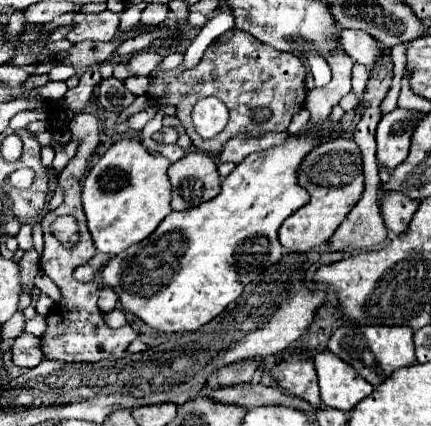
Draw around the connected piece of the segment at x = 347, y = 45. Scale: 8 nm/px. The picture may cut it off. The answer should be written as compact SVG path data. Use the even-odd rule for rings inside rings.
M340 30L340 46L350 58L368 68L374 68L382 58L382 48L378 42L362 30Z

